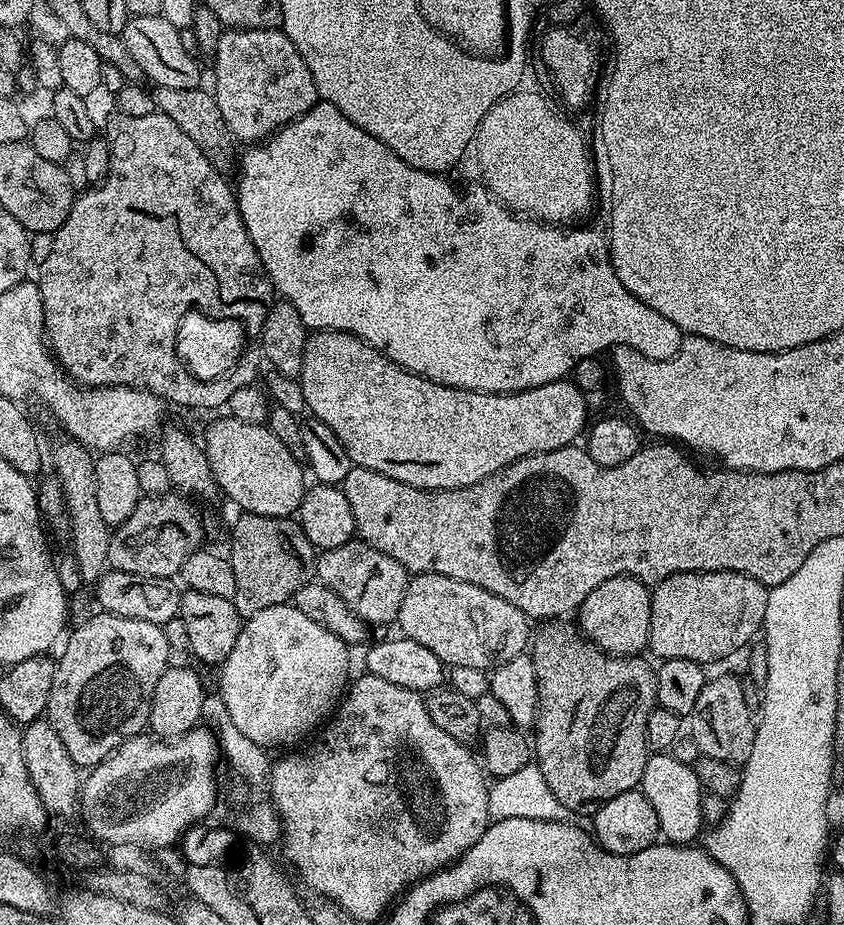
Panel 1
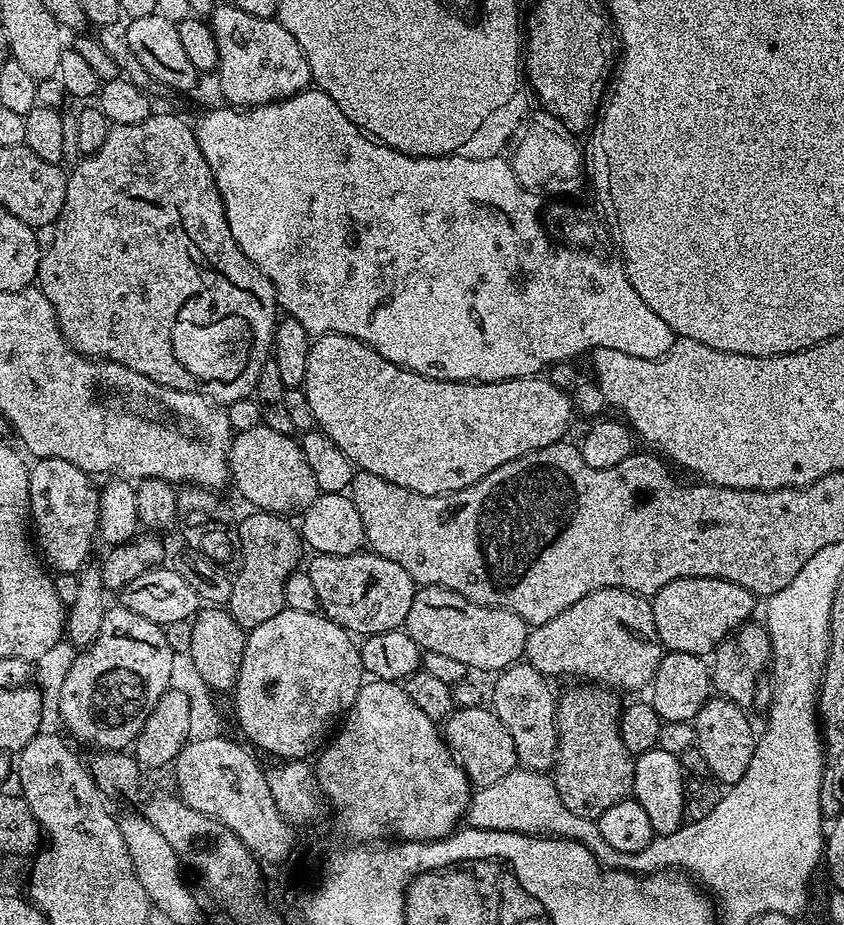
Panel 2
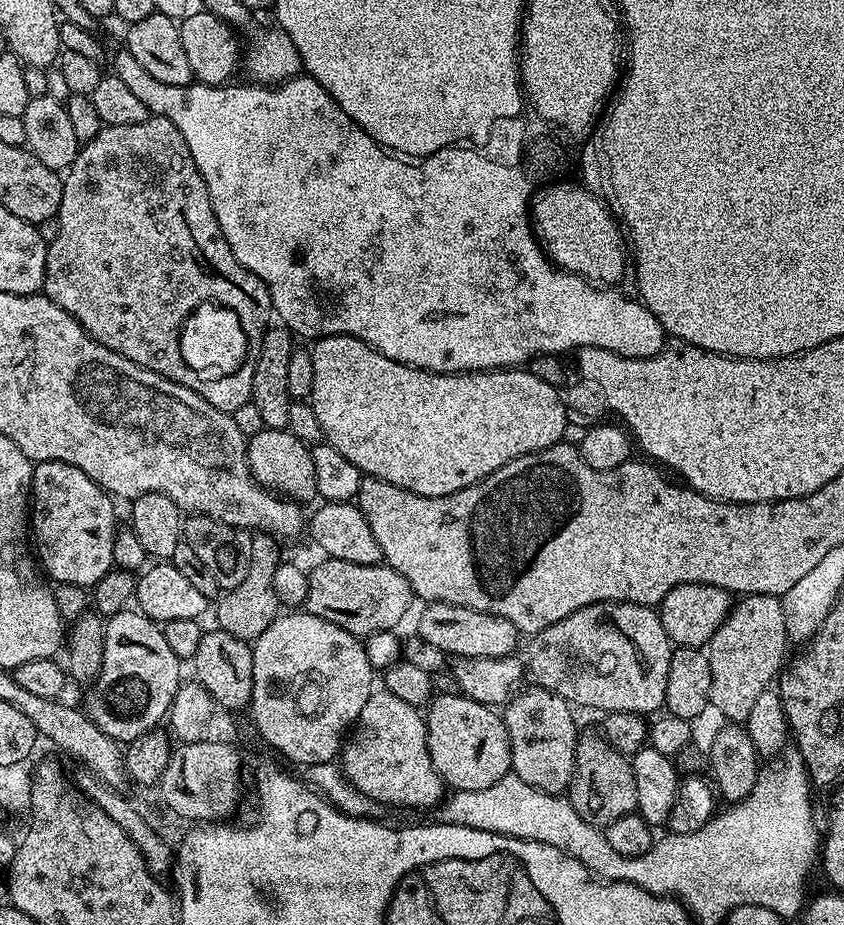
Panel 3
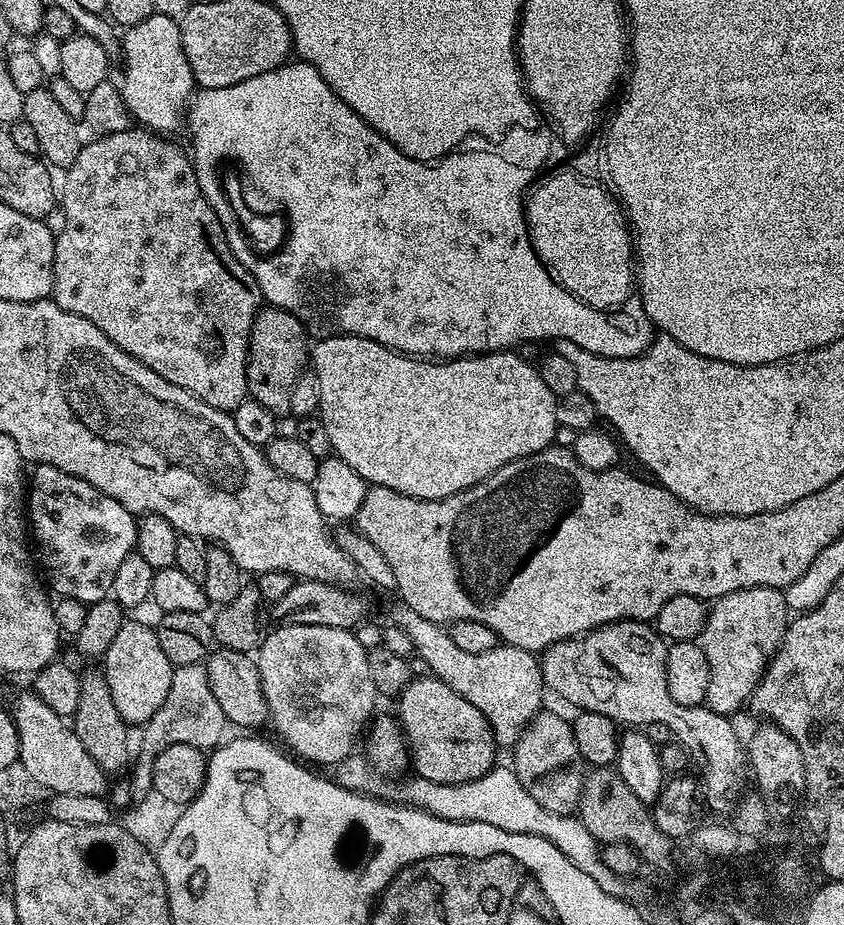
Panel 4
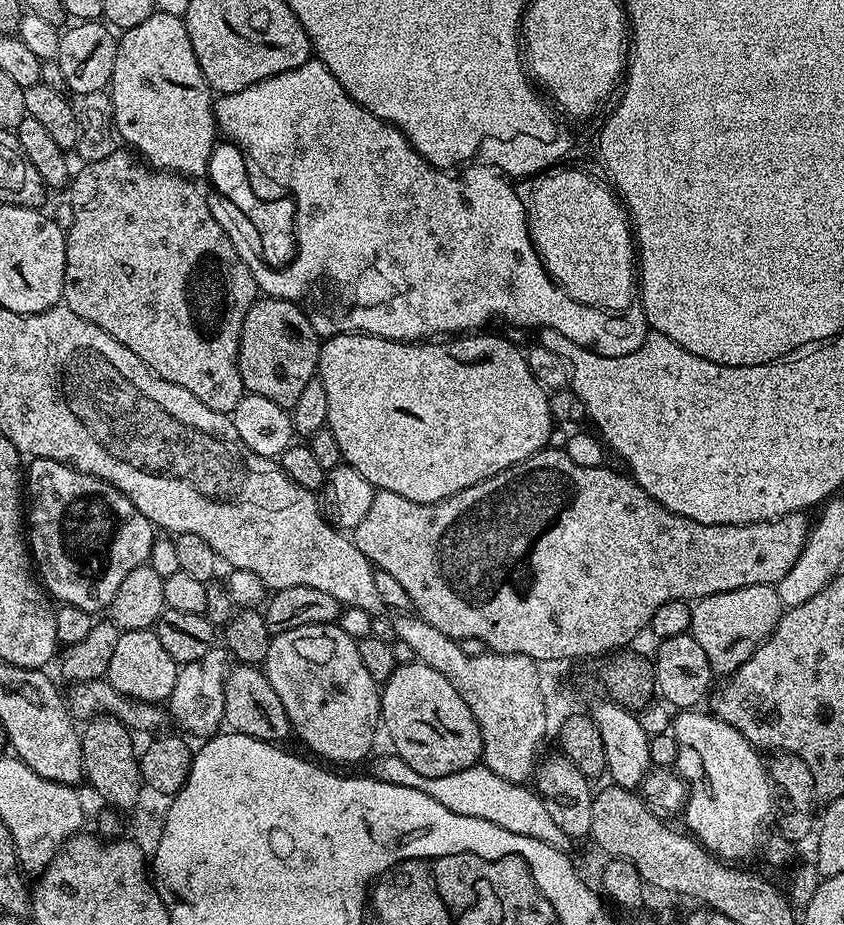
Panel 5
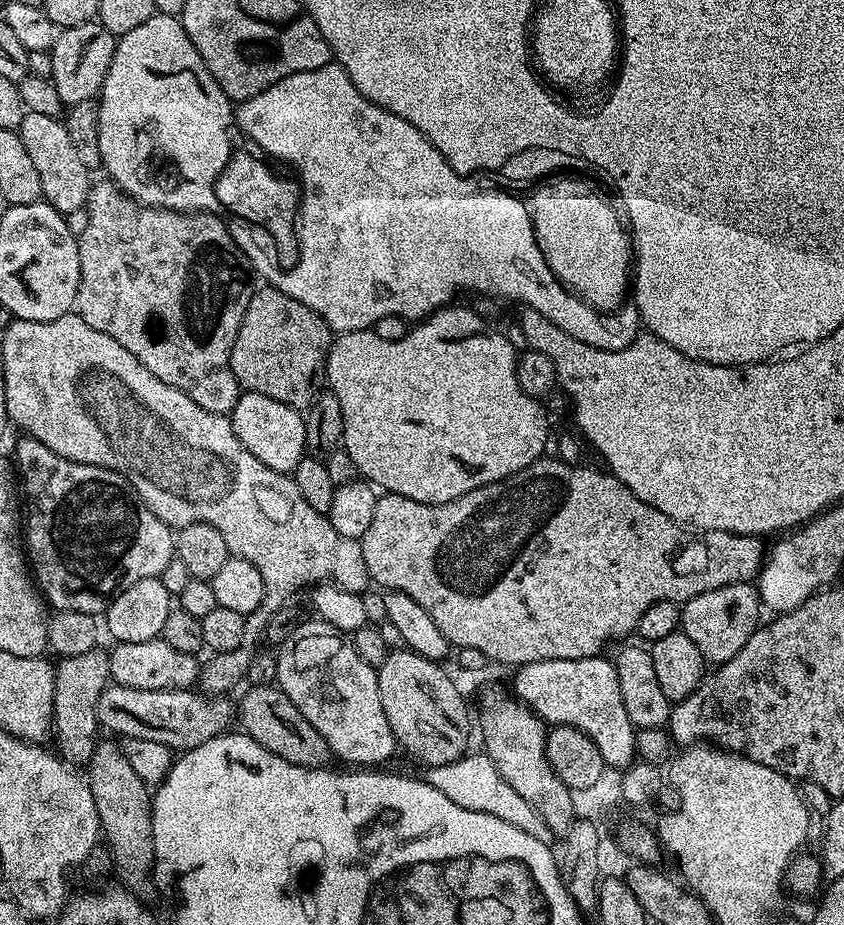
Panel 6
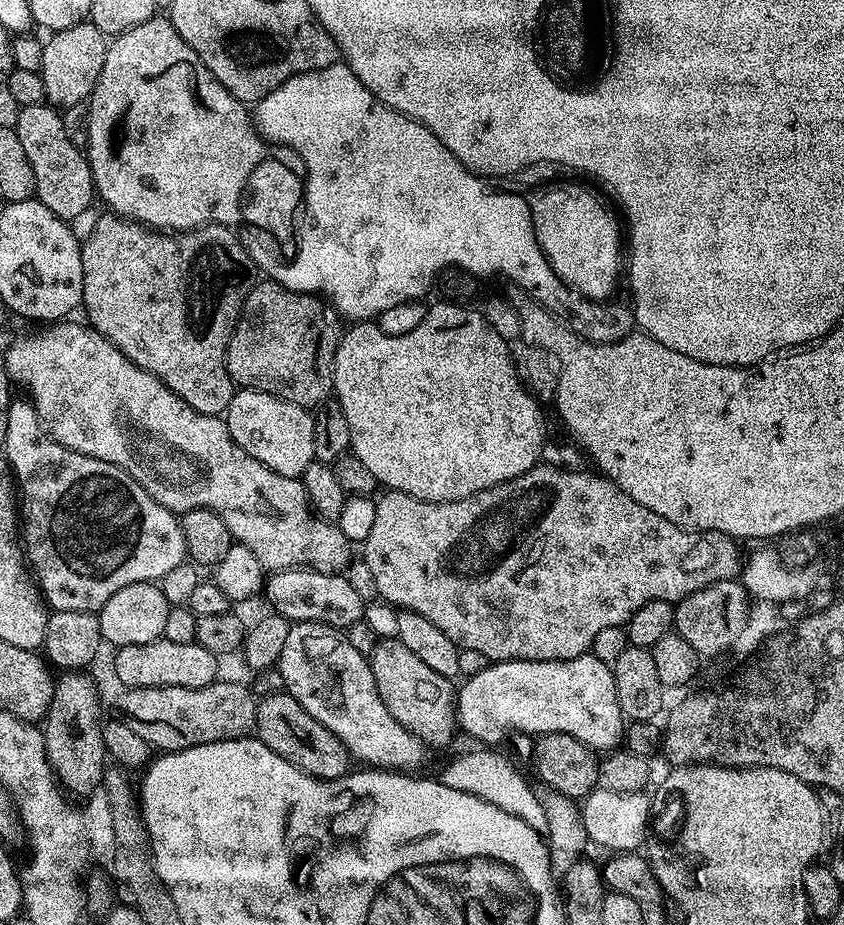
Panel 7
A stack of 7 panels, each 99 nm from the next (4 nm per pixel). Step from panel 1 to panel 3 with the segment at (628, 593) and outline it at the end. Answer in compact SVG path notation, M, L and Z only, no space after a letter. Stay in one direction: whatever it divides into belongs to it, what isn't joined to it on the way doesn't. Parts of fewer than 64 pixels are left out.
M603 600L601 604L591 604L585 608L579 608L574 614L554 622L554 626L546 626L546 630L537 632L535 636L527 641L528 660L526 659L526 668L533 676L535 683L539 687L550 690L554 694L561 696L563 700L568 701L569 705L577 706L581 704L584 708L597 708L600 714L609 712L637 712L639 716L647 717L648 712L659 713L664 708L664 699L666 698L666 674L670 670L670 658L674 651L674 645L668 639L666 630L660 621L659 611L655 607L646 604L632 604L628 600Z

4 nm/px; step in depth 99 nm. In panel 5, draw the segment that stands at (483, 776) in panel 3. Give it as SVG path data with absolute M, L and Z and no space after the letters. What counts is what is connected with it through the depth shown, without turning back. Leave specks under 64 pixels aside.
M415 662L399 665L393 670L392 676L382 684L380 718L383 731L385 728L392 739L391 751L400 756L406 766L418 770L418 774L426 774L426 778L458 774L481 763L484 743L478 722L474 714L470 714L470 706L466 706L466 702L462 702L462 694L458 694L458 690L454 690L454 686L450 686L450 682L430 666Z

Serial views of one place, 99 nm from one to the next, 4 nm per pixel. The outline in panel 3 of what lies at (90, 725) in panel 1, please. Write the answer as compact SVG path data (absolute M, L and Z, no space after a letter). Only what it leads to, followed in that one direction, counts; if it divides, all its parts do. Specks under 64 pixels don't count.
M116 610L107 617L100 673L87 689L89 690L88 705L86 705L88 716L96 723L98 730L102 730L118 742L131 742L142 734L153 731L159 725L156 723L159 720L161 723L167 717L168 707L172 705L172 699L176 697L176 692L182 683L180 677L182 661L166 643L163 627L139 610L128 611Z

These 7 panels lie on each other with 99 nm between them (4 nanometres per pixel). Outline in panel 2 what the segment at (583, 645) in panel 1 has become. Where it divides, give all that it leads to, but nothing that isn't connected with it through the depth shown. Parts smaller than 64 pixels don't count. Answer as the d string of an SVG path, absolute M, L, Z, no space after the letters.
M600 686L576 687L580 688L572 688L565 696L561 695L556 706L558 742L554 779L558 794L562 802L566 802L566 807L574 810L574 814L582 814L587 820L597 821L603 812L610 810L610 806L632 796L636 762L632 753L628 752L620 733L621 697L615 691L605 690Z

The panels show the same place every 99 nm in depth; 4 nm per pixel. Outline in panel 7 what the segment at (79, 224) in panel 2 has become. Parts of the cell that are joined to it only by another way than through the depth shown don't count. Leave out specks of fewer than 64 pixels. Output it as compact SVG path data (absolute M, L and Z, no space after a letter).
M104 214L94 226L90 238L83 241L80 250L82 254L82 294L84 295L82 312L88 315L87 323L97 332L101 332L122 355L130 358L130 362L134 362L142 370L154 374L174 394L178 394L178 398L182 398L191 408L207 416L220 416L227 413L232 401L234 385L226 366L228 343L232 337L232 329L240 318L246 298L250 294L250 290L258 283L255 262L248 257L247 250L240 245L239 238L232 232L235 231L223 224L206 224L191 230L180 230L175 234L169 234L164 230L153 230L131 218Z

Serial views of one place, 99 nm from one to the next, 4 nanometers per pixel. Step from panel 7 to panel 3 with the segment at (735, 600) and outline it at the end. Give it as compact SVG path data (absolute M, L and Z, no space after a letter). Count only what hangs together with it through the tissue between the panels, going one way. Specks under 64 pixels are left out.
M744 596L737 599L732 605L732 611L722 622L722 626L718 626L718 630L714 630L714 634L706 645L710 662L709 705L713 709L717 708L725 716L725 721L746 721L761 693L773 687L782 668L780 663L784 660L784 644L788 643L788 631L784 626L784 606L781 597Z

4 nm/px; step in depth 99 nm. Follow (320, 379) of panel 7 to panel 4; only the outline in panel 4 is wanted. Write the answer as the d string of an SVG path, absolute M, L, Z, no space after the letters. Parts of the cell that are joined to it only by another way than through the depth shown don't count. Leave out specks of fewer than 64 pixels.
M261 307L260 313L254 318L252 333L248 339L248 395L257 400L266 410L270 410L278 418L287 417L290 413L290 394L294 391L294 382L298 382L301 372L305 371L310 360L310 337L308 329L294 314L281 308Z

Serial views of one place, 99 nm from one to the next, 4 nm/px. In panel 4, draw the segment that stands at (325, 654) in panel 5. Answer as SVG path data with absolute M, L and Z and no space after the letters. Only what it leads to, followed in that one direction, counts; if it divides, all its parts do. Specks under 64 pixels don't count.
M284 622L276 626L273 632L271 629L271 631L265 635L258 649L258 663L260 666L260 677L262 678L262 690L266 694L266 702L268 703L270 724L271 727L276 727L277 734L293 748L291 751L295 753L301 761L311 762L313 765L328 764L328 766L334 766L342 758L353 755L355 748L352 747L355 746L356 739L358 739L359 736L361 739L366 725L373 719L374 713L377 711L375 708L376 702L378 702L378 695L375 690L374 681L370 676L370 663L367 662L368 654L369 649L364 648L362 642L358 642L355 631L346 628L318 626L317 624L290 624Z

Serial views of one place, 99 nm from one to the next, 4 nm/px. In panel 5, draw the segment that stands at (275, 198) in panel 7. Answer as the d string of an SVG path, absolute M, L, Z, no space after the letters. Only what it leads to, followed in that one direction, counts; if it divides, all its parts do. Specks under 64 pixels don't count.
M220 142L213 148L211 158L208 160L206 178L220 195L224 196L254 225L264 254L263 263L274 268L284 267L296 255L296 203L288 196L266 201L256 196L248 168L250 169L247 157L239 145Z

